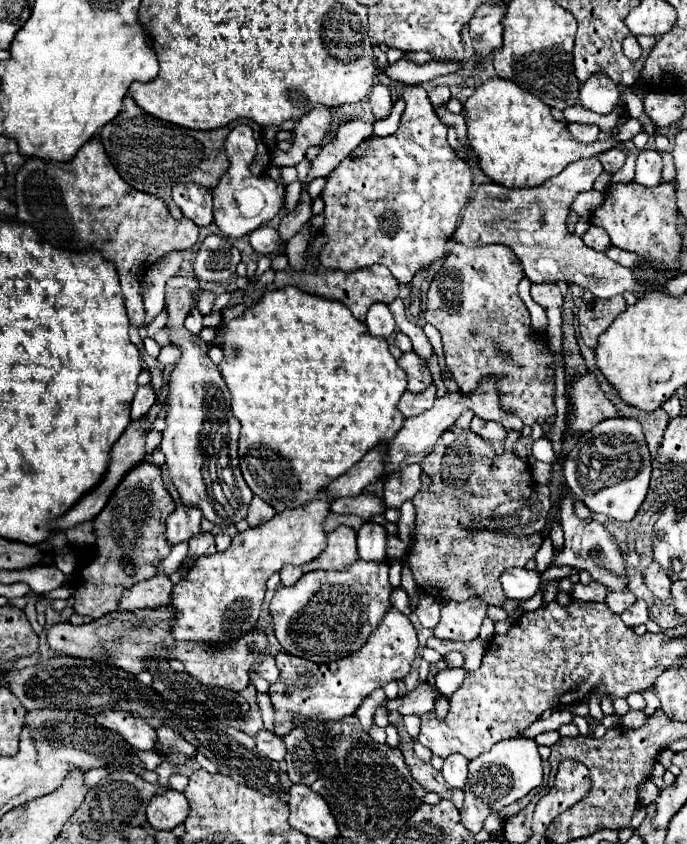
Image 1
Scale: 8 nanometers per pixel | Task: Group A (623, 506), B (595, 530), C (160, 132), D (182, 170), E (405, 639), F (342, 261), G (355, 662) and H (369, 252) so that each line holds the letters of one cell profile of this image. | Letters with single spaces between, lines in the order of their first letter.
A
B
C D
E G
F H

